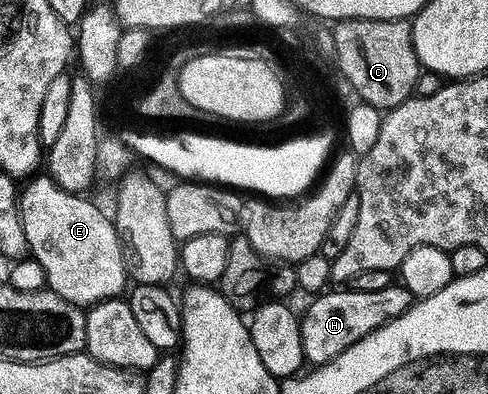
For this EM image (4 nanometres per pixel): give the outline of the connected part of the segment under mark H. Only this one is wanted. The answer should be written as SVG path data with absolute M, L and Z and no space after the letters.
M393 286L386 290L357 292L355 290L329 290L313 299L308 313L303 313L300 329L304 359L309 365L319 366L336 360L346 350L362 342L392 320L406 315L412 308L414 297L405 286Z

